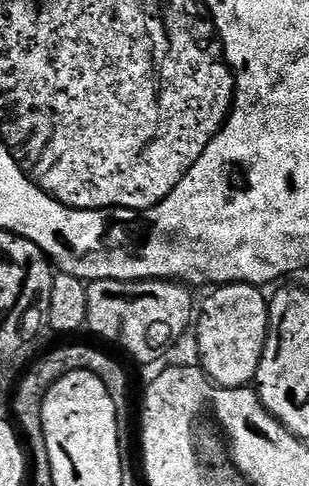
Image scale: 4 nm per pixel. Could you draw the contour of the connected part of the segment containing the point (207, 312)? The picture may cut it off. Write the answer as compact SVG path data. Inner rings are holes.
M229 282L215 287L216 290L204 302L204 307L199 307L198 321L194 326L194 333L200 349L199 365L205 374L217 382L219 386L226 388L238 388L248 386L253 381L260 367L262 352L268 335L268 308L269 299L264 298L265 291L258 286L252 286L249 282Z

